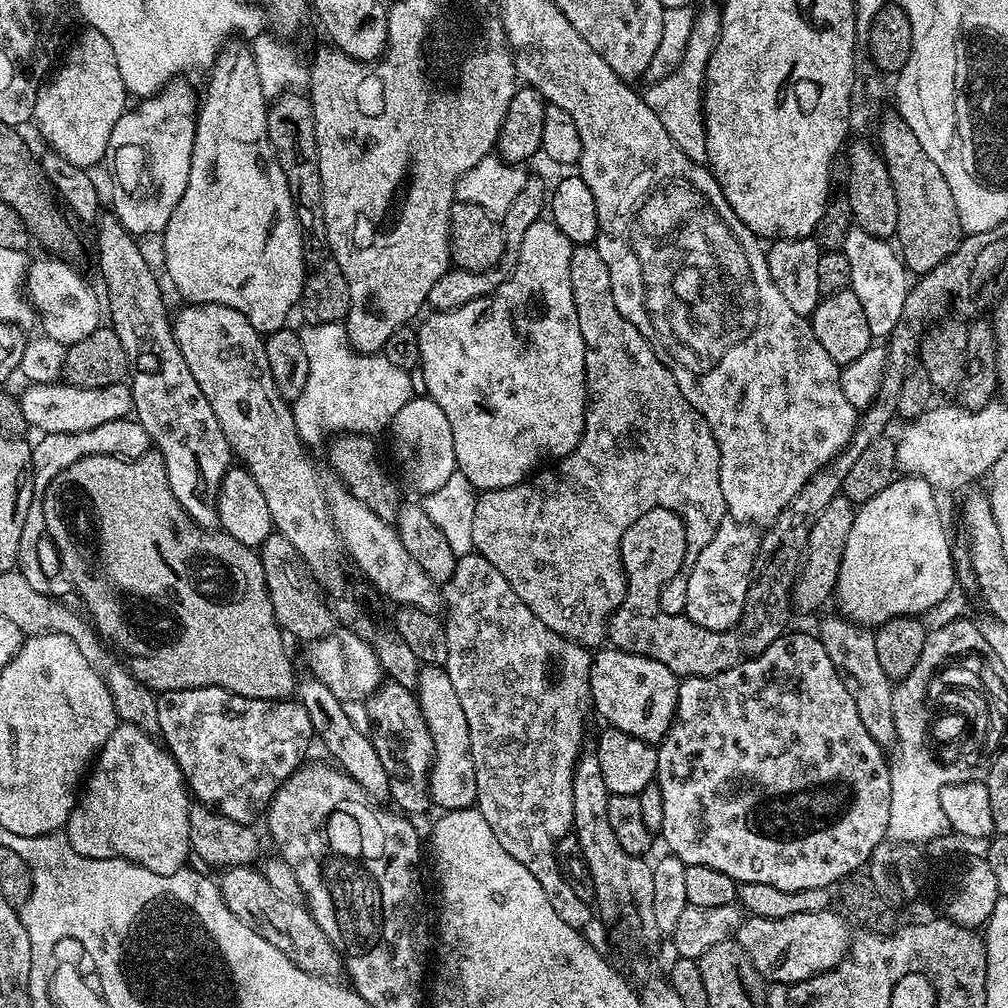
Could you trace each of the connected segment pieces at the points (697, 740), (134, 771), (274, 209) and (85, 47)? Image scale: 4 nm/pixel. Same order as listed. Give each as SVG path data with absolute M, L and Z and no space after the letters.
M788 630L784 635L771 642L770 646L760 655L753 655L751 658L741 659L740 663L735 664L730 670L722 670L722 674L713 676L686 676L680 680L680 689L678 690L678 702L676 703L676 716L672 720L672 725L663 740L656 748L656 779L655 784L662 790L662 826L660 832L664 836L664 844L669 853L677 856L683 864L697 864L698 866L710 866L714 870L722 870L722 874L730 874L730 878L740 884L746 882L766 882L766 886L778 886L778 890L793 892L794 890L814 890L815 888L831 889L832 884L836 884L840 879L851 877L853 874L867 865L868 859L874 854L874 850L879 844L885 843L888 835L888 823L890 822L890 798L891 798L891 770L889 757L884 757L885 749L874 738L870 738L870 730L858 718L858 706L850 694L847 684L844 682L842 673L830 662L830 654L826 654L824 643L820 641L819 635L808 632L793 632Z
M120 722L94 761L76 809L68 819L66 835L73 850L86 858L129 860L154 874L174 874L190 860L189 807L188 786L167 747L155 735L133 724Z
M229 39L217 51L210 65L208 93L205 96L203 93L196 119L190 178L162 233L165 266L189 305L224 304L240 311L261 334L267 334L285 327L292 307L301 303L306 275L306 237L286 174L282 174L282 166L268 137L270 102L262 94L254 54L247 43L239 44L235 39Z
M97 28L83 31L66 62L41 85L34 118L53 151L72 165L90 170L107 157L114 126L127 111L128 95L106 36Z

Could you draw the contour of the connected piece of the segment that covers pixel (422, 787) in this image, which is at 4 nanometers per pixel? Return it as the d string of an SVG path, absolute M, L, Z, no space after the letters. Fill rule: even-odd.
M389 679L381 683L375 694L368 697L366 707L367 733L374 742L374 750L378 750L378 759L382 761L383 769L386 770L391 803L404 814L426 811L430 808L428 776L432 772L432 739L426 718L422 718L415 691Z

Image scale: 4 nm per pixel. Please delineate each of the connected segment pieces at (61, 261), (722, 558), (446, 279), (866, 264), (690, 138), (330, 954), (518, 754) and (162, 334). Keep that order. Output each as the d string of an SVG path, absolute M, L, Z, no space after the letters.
M48 258L52 260L33 259L28 265L26 277L26 296L34 312L40 315L43 335L54 338L54 342L77 344L82 338L90 338L96 328L102 324L102 300L84 281L84 276L76 268L71 268L64 258Z
M725 518L714 530L714 538L702 546L702 554L691 561L692 569L686 572L686 606L683 615L706 630L733 631L743 618L747 590L750 588L751 572L755 556L759 552L761 533L751 523Z
M530 178L526 182L526 186L519 192L518 198L514 198L514 203L510 205L510 210L506 210L506 214L502 217L502 227L504 230L504 253L502 258L485 272L471 272L465 268L449 267L446 274L442 274L442 278L438 278L438 282L434 282L434 287L430 289L428 295L427 307L437 312L449 312L455 308L460 308L466 302L476 300L479 296L491 297L492 293L498 290L498 286L502 286L507 280L512 279L514 270L518 266L518 254L522 246L522 234L526 234L526 230L530 230L530 226L541 219L542 211L546 208L546 188L544 192L544 184L536 178Z
M855 226L846 234L842 251L846 262L850 262L850 290L862 302L870 334L874 338L891 336L894 326L898 326L898 318L902 318L902 306L906 306L910 287L910 273L899 251L885 237L866 234L866 230Z
M712 4L705 6L701 12L694 15L694 26L690 30L690 39L686 42L686 50L682 54L682 62L678 62L676 69L666 78L656 84L648 84L642 95L646 106L658 114L658 122L666 129L666 134L674 138L674 146L690 158L690 162L707 165L708 151L704 139L704 79L706 66L710 56L714 54L714 46L718 46L720 37L721 9Z
M241 866L239 868L226 868L219 873L218 883L220 893L234 918L252 925L252 929L274 950L282 950L294 966L306 970L315 976L325 978L336 978L341 975L342 961L336 952L336 947L322 934L322 930L316 925L307 907L303 903L288 900L270 882L266 882L263 871L252 866Z
M479 554L461 556L457 559L454 574L450 574L450 578L442 586L442 604L446 612L448 608L448 620L446 616L443 621L446 630L446 662L442 667L446 669L450 683L454 685L454 694L458 694L458 702L462 702L462 714L466 714L466 726L470 726L470 754L474 758L476 775L475 807L480 809L482 818L486 818L490 830L494 830L494 838L498 838L502 850L506 850L510 858L518 858L518 862L522 862L522 866L526 866L526 870L530 870L530 874L538 878L542 890L546 890L550 898L550 906L554 906L554 910L558 913L558 918L562 918L562 922L566 922L566 926L571 928L587 929L587 924L592 920L592 912L594 916L593 905L574 894L567 885L566 878L560 873L559 862L556 860L556 844L563 836L573 831L574 770L582 755L580 747L584 744L584 715L590 712L590 700L587 695L564 696L564 691L572 680L572 655L578 652L577 645L547 628L533 614L530 606L526 606L526 602L522 602L522 598L514 594L510 582L506 582L506 578L502 578L502 574L498 574L498 570L494 570L494 566L490 566L490 562L486 562L486 558Z
M112 210L105 211L94 227L96 260L108 291L106 316L112 319L110 326L126 350L135 419L146 426L155 451L164 459L170 490L174 490L174 498L178 498L182 510L198 526L215 529L220 522L217 508L220 485L234 464L231 444L175 341L170 312L162 304L153 271L142 258L139 239L122 226Z

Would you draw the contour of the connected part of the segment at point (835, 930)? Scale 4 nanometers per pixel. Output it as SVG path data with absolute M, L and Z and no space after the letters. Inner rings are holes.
M835 910L814 914L790 914L790 918L741 919L734 939L752 959L756 973L772 984L797 984L819 972L829 972L849 955L853 933Z

